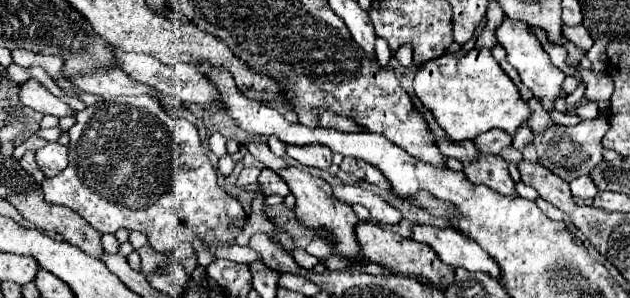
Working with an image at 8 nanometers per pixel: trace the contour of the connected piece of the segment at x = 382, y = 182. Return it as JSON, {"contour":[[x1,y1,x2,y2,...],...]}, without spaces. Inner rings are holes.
{"contour":[[359,162,359,166,365,170,365,180,367,180,367,182,373,182,373,184,377,184,379,188,383,188,383,190,389,190,389,186,387,186,387,180,383,178,383,174,381,174,377,168,373,168,371,164,365,164,365,162]]}

